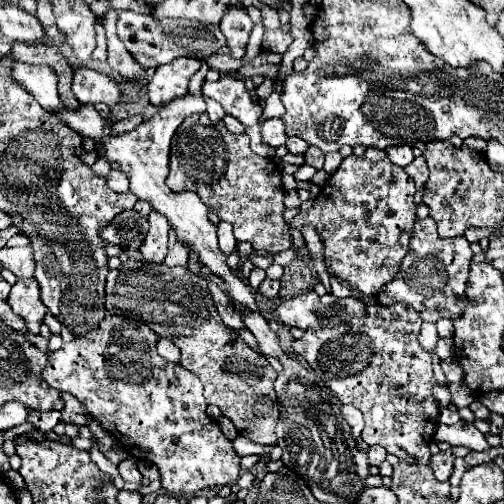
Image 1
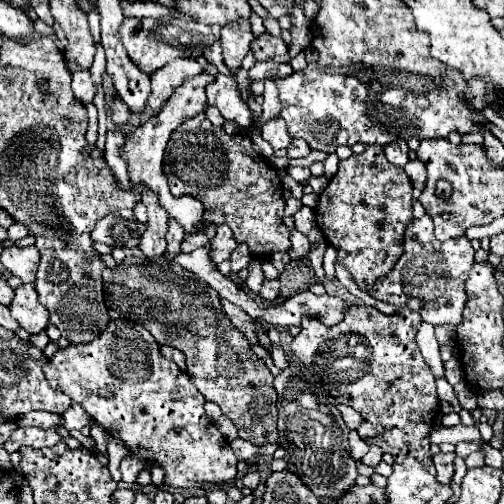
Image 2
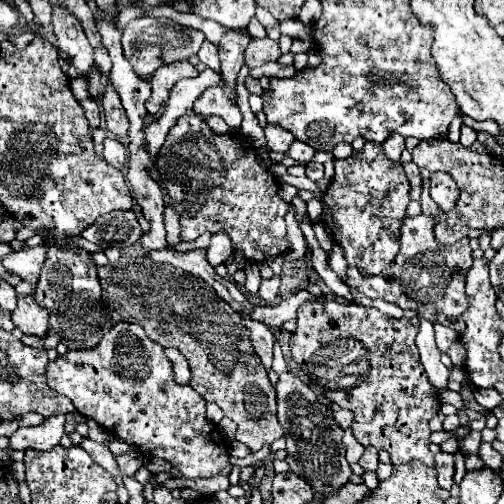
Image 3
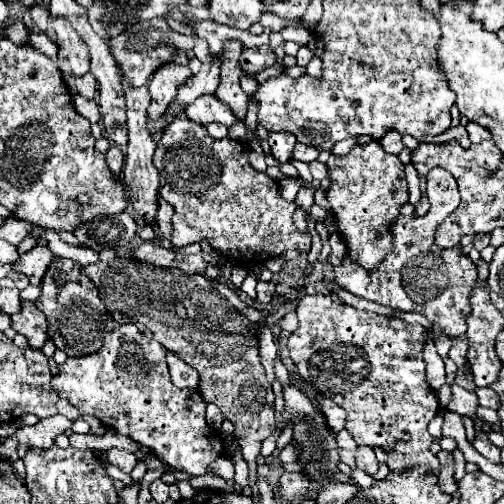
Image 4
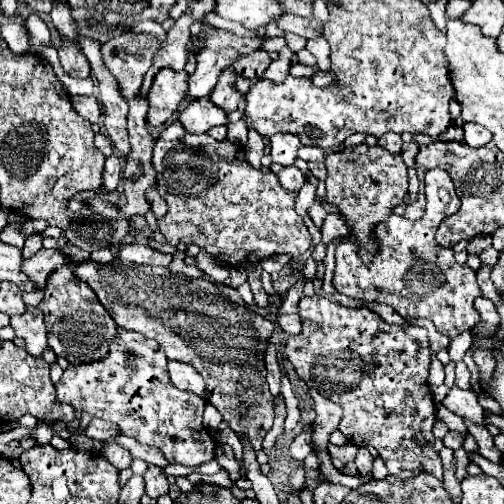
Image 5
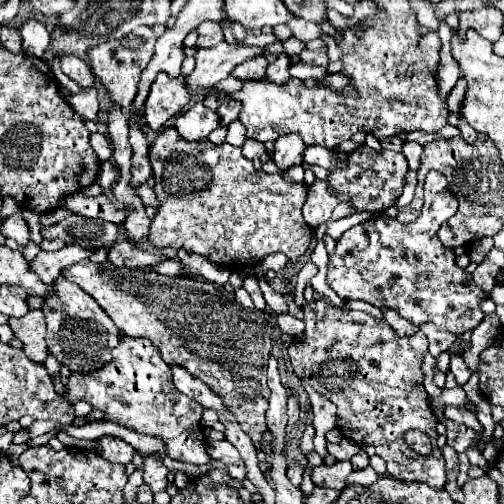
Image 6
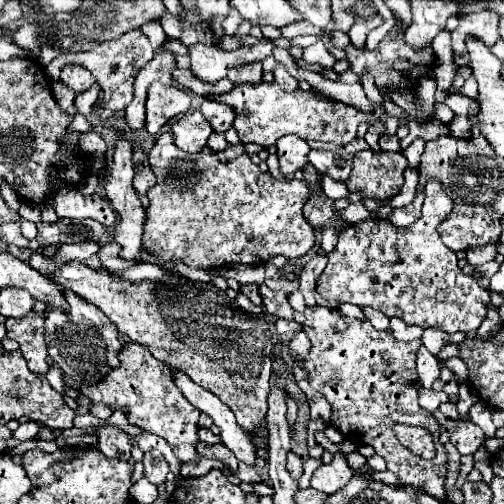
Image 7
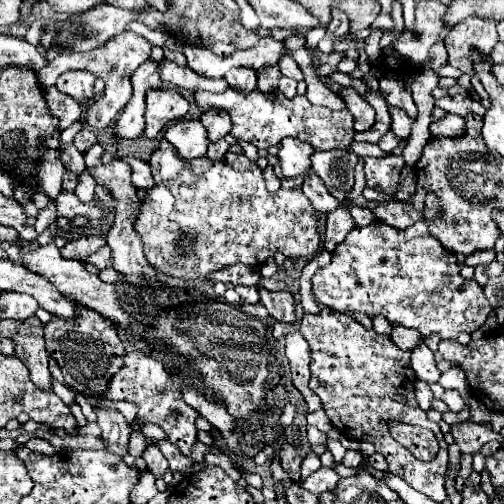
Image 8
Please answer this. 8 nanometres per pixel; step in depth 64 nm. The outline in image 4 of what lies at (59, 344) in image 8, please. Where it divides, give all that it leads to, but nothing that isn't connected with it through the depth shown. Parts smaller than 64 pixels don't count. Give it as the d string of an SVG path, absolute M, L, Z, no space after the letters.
M60 256L54 258L42 278L40 290L42 292L36 300L36 306L46 314L48 336L56 342L56 346L68 356L98 352L104 336L116 326L116 320L104 308L96 284L82 272L82 264Z

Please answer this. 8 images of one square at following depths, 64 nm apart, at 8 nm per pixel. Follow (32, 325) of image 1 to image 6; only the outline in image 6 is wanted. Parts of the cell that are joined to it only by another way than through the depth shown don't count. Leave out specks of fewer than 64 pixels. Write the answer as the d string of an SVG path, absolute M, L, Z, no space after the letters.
M30 310L28 316L8 320L14 336L22 340L24 352L34 362L44 362L48 356L46 346L46 322L42 310Z

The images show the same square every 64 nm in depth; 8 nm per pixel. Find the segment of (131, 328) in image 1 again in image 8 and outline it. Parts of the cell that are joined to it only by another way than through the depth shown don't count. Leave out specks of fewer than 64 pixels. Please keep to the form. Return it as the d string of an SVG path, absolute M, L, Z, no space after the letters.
M132 350L124 356L124 366L118 374L114 374L108 382L108 390L104 392L106 400L118 402L118 400L126 400L138 406L136 412L136 420L140 420L140 424L156 424L166 432L166 440L172 442L184 456L192 454L192 446L196 442L196 418L200 416L192 406L188 406L184 402L184 398L180 396L180 388L174 384L172 374L166 370L166 366L156 360L154 356L150 356L144 350Z

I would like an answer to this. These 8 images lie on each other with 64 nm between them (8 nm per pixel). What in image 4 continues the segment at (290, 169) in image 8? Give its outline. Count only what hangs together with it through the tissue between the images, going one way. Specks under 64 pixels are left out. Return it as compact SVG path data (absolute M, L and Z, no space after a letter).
M270 132L268 134L268 144L270 144L272 154L280 162L288 162L292 158L292 148L296 144L296 136L292 136L290 132Z

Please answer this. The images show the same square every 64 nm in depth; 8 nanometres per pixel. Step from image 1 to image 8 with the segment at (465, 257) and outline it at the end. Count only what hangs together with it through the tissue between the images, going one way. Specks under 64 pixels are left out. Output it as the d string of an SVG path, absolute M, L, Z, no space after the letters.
M430 192L424 218L406 230L396 230L380 220L362 228L354 226L332 252L332 262L314 274L312 292L316 300L342 314L382 314L390 324L416 328L422 336L440 334L456 340L460 332L470 334L482 328L492 306L482 286L476 280L462 278L456 256L430 234L428 228L438 216L438 198Z

